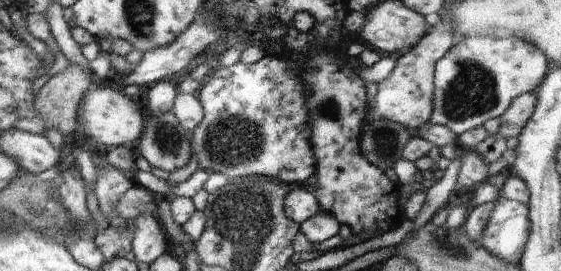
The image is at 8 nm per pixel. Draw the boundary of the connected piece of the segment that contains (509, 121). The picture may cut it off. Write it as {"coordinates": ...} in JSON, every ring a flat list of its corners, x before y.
{"coordinates":[[534,93,516,96,509,108,500,116,500,129,497,135,508,139,510,136,519,137,523,127,526,126,529,117,533,114,536,105]]}

